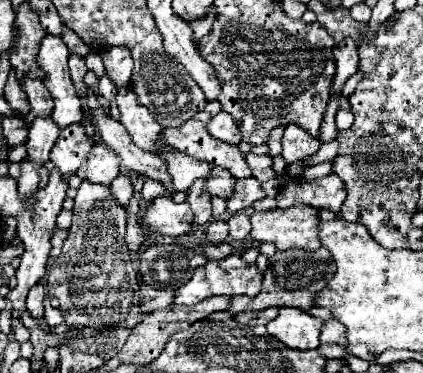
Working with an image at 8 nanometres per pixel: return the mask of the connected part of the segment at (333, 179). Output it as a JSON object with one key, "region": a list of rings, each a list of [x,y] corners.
{"region":[[[330,173],[326,177],[312,179],[312,181],[308,179],[284,181],[276,193],[276,203],[278,207],[306,203],[316,209],[326,207],[338,215],[344,197],[346,197],[344,181],[336,173]]]}

